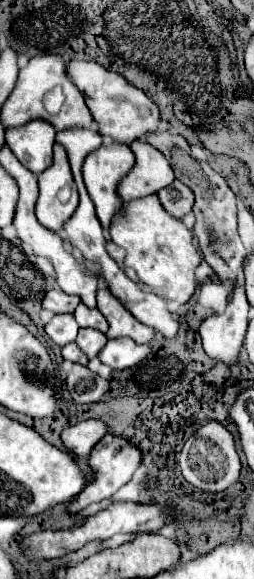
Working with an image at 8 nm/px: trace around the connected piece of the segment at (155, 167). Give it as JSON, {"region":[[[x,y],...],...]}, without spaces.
{"region":[[[141,139],[133,141],[129,147],[133,149],[137,161],[133,171],[119,185],[119,197],[123,201],[147,197],[173,183],[173,169],[159,149]]]}

